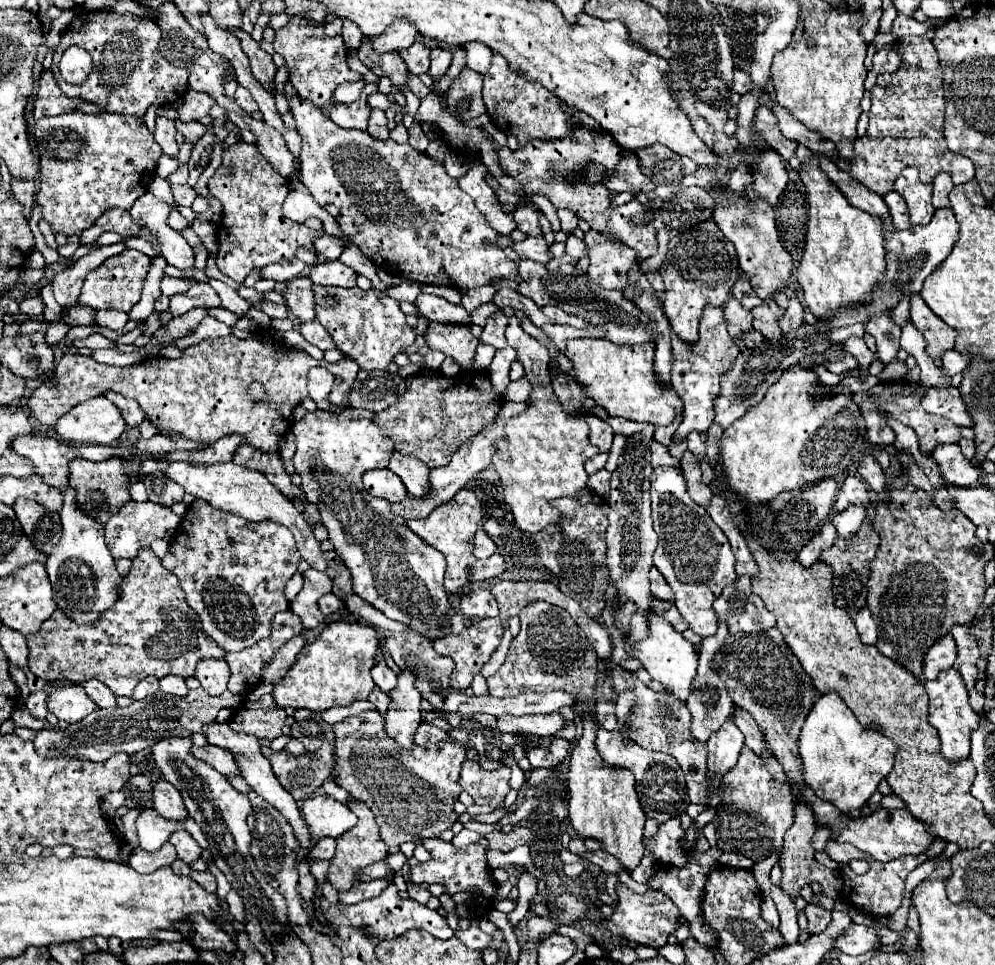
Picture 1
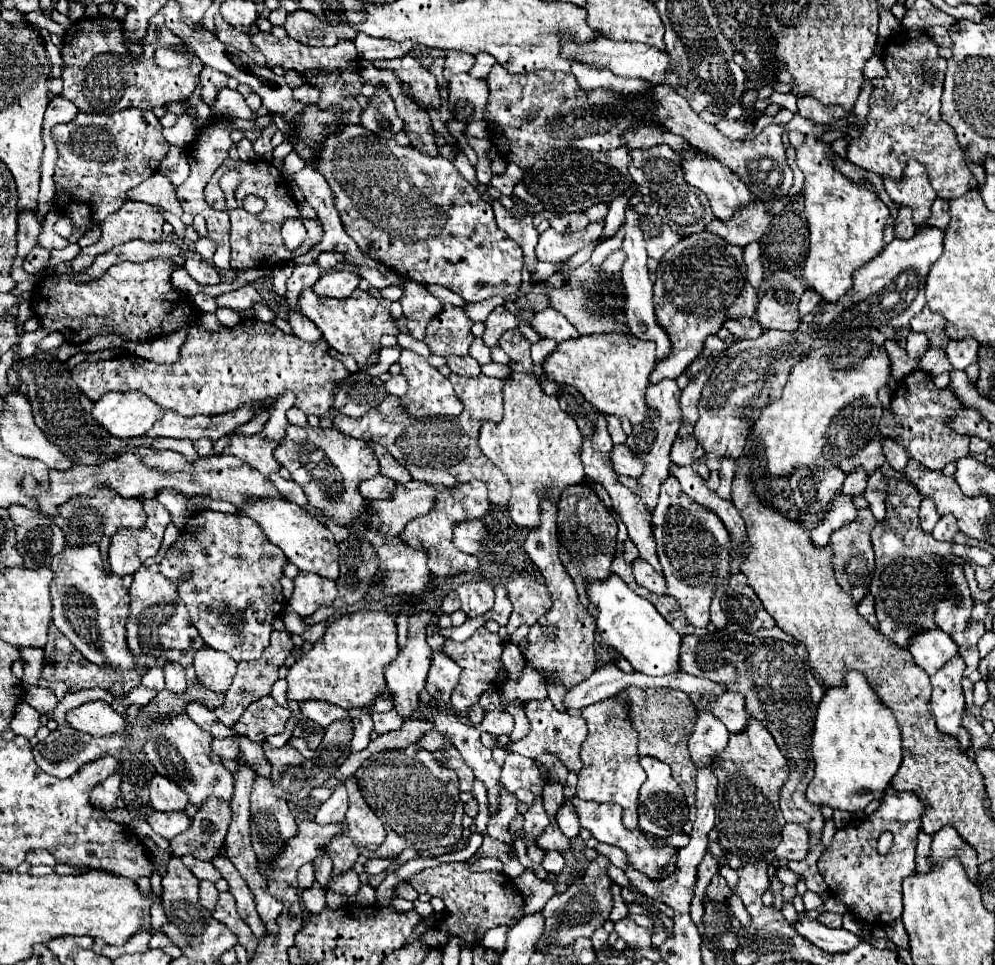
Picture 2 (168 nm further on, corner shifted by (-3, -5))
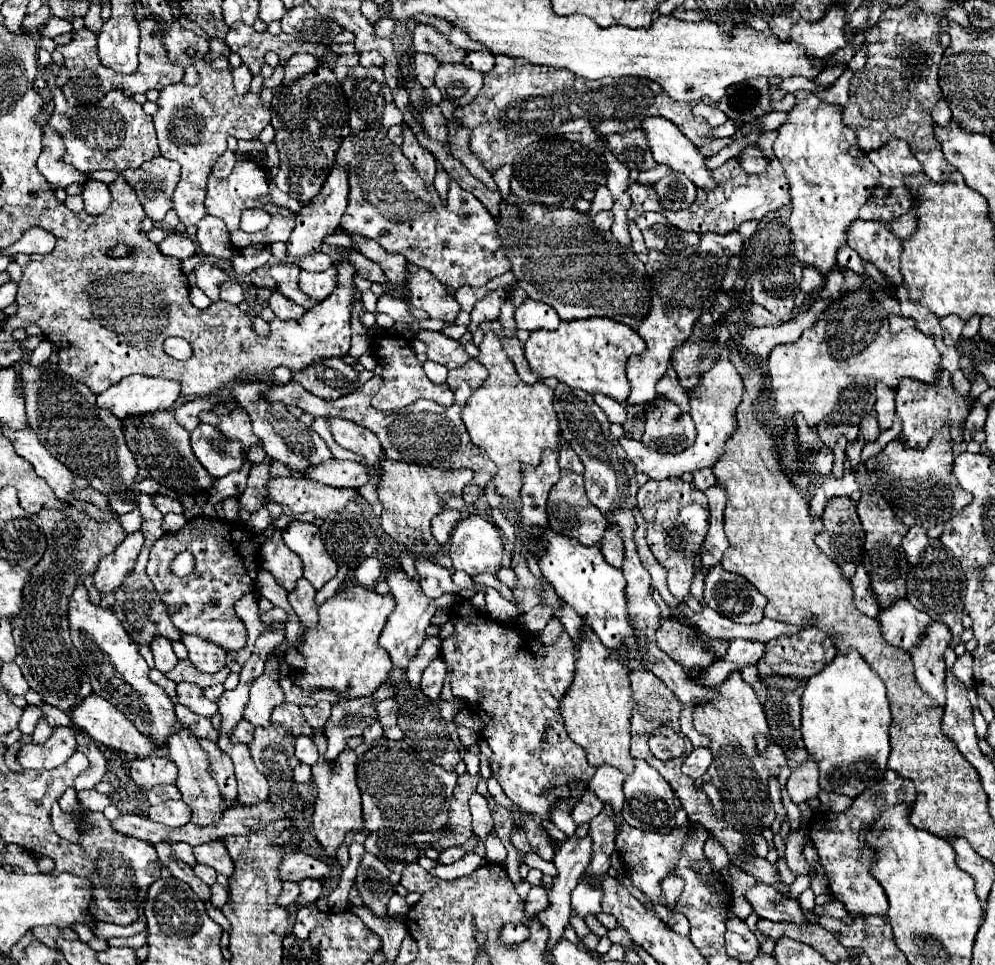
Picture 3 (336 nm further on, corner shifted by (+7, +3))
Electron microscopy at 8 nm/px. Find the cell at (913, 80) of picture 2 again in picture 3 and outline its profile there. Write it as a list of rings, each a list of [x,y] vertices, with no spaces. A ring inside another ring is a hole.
[[[916,3],[888,9],[882,19],[864,33],[868,43],[866,65],[856,71],[850,81],[850,99],[844,107],[844,123],[856,131],[858,145],[864,153],[882,147],[892,137],[904,139],[916,159],[922,165],[922,171],[934,179],[948,179],[954,167],[946,161],[936,137],[932,107],[942,97],[938,85],[938,67],[944,53],[944,47],[938,43],[938,33],[942,15],[920,15]]]

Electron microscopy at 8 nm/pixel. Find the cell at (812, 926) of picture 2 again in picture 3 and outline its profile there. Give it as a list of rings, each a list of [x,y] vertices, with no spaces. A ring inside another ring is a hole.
[[[756,883],[752,889],[744,895],[748,903],[752,905],[754,913],[762,919],[770,921],[788,921],[788,923],[806,923],[804,913],[800,911],[800,905],[790,899],[782,899],[770,885]]]

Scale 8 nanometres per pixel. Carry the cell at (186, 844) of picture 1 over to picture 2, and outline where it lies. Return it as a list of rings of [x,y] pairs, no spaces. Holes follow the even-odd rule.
[[[180,857],[182,863],[198,877],[198,879],[206,879],[206,881],[218,881],[220,879],[220,873],[218,869],[214,869],[214,865],[208,861],[194,861],[194,857]]]

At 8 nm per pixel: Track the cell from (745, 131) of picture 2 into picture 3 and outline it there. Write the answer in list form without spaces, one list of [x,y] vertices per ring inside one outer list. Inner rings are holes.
[[[698,103],[698,105],[692,109],[692,113],[698,115],[698,117],[704,117],[706,123],[712,125],[712,127],[718,127],[718,125],[722,125],[722,123],[728,121],[728,117],[726,117],[718,107],[704,105],[704,103]]]

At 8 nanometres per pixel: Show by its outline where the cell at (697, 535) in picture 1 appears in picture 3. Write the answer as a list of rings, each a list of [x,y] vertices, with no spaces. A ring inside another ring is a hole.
[[[670,477],[662,481],[648,479],[648,483],[638,489],[638,509],[648,523],[646,541],[658,563],[668,569],[668,589],[680,603],[684,603],[690,595],[694,557],[700,553],[710,525],[708,499],[692,483],[684,483],[680,477]]]

